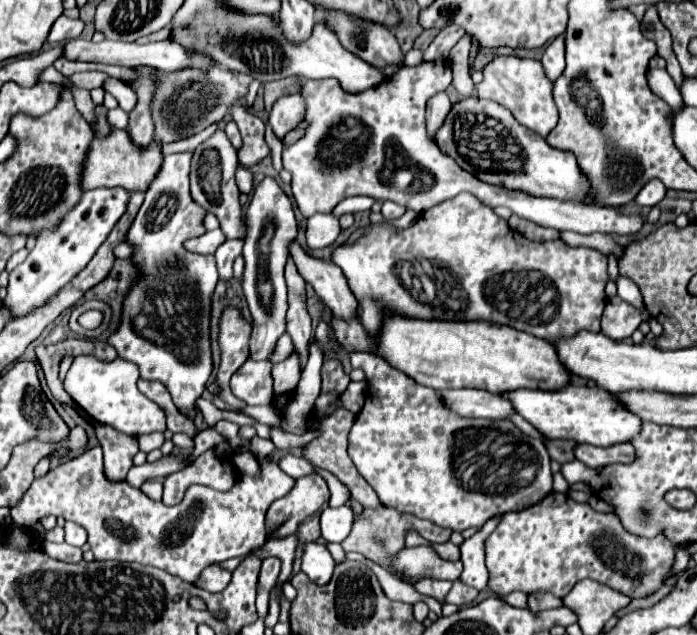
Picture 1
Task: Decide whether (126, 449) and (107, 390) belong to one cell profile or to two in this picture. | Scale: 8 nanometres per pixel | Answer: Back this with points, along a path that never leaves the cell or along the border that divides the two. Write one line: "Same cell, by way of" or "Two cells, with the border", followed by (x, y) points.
Two cells, with the border (93, 422), (108, 424), (110, 427), (115, 428), (116, 431), (122, 432), (123, 434), (128, 434), (132, 437), (138, 437)

